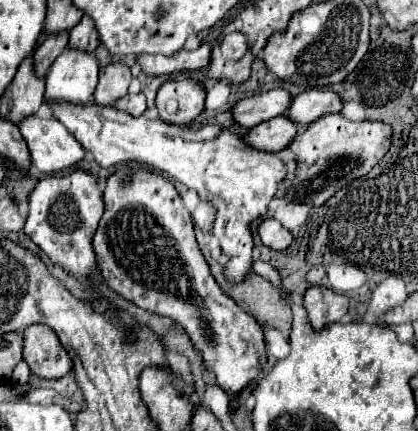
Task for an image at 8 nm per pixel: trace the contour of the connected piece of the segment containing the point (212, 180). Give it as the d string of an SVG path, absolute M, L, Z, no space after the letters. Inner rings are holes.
M93 100L89 104L53 102L49 108L77 142L93 154L99 166L109 168L131 160L149 164L167 172L173 180L183 182L187 188L197 190L203 200L211 200L217 208L213 234L219 238L223 252L231 258L225 266L225 274L231 282L243 280L245 272L251 268L251 224L267 214L269 202L287 178L287 168L279 154L255 150L243 136L217 124L205 124L199 130L191 130L163 122L161 118L147 120L145 116L129 116L113 106L97 106Z

